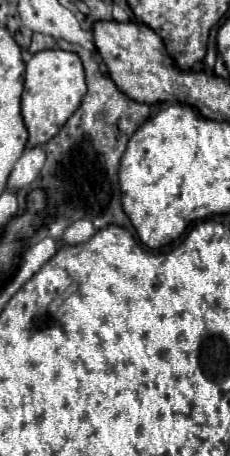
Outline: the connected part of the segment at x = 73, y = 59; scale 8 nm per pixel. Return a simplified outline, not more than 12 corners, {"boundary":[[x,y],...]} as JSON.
{"boundary":[[75,52],[27,62],[21,112],[29,146],[77,112],[85,70]]}

